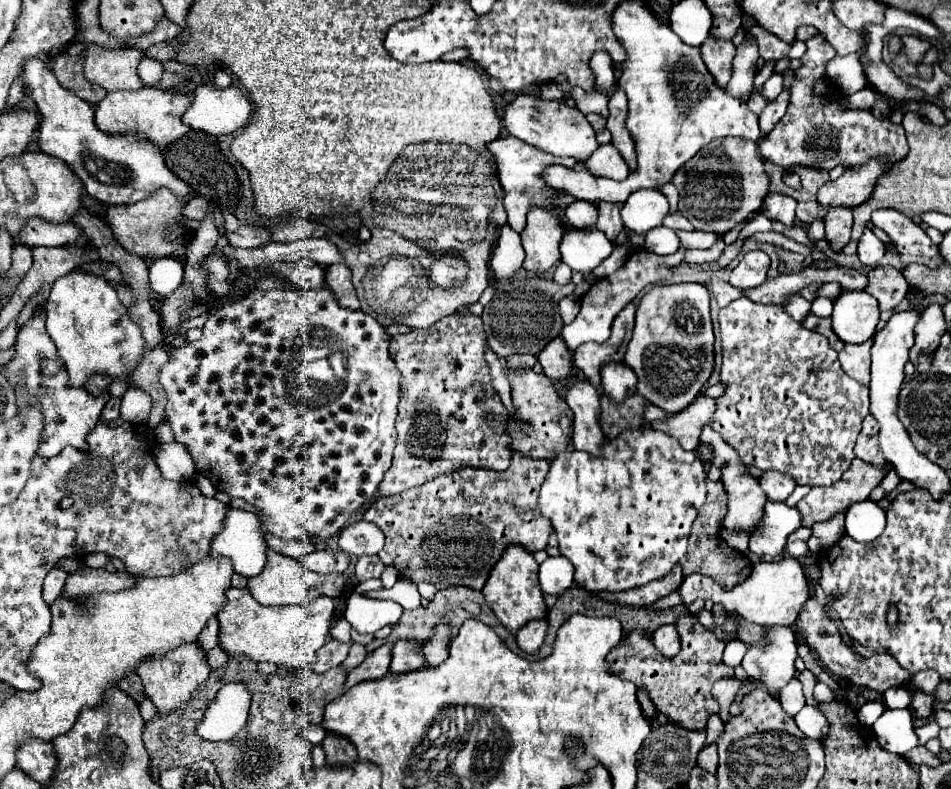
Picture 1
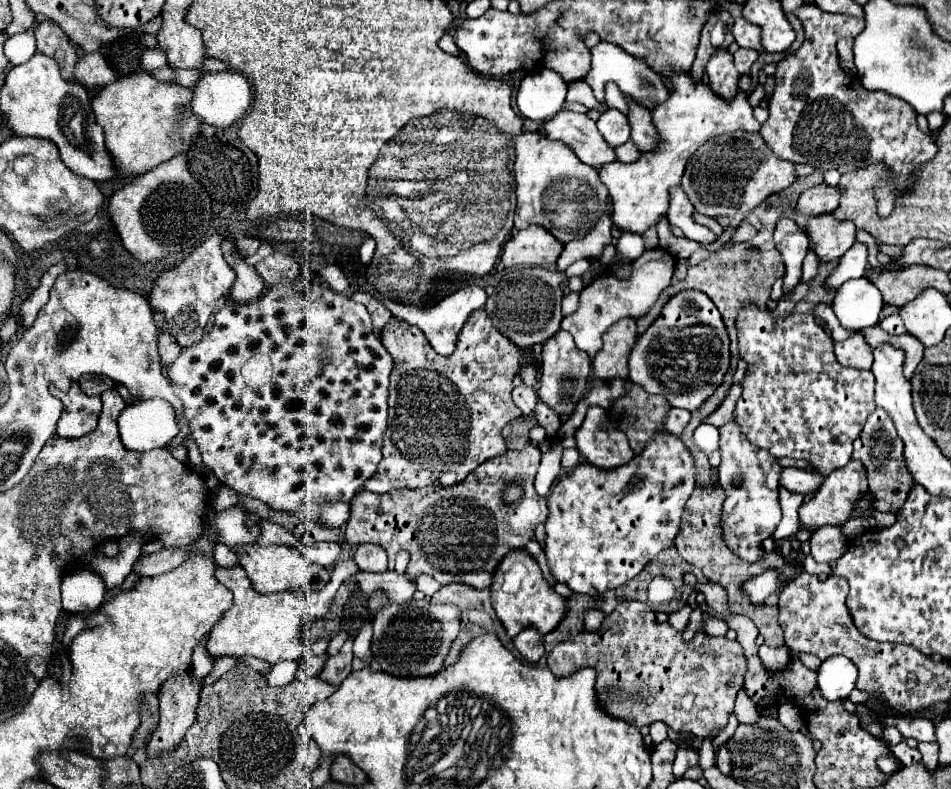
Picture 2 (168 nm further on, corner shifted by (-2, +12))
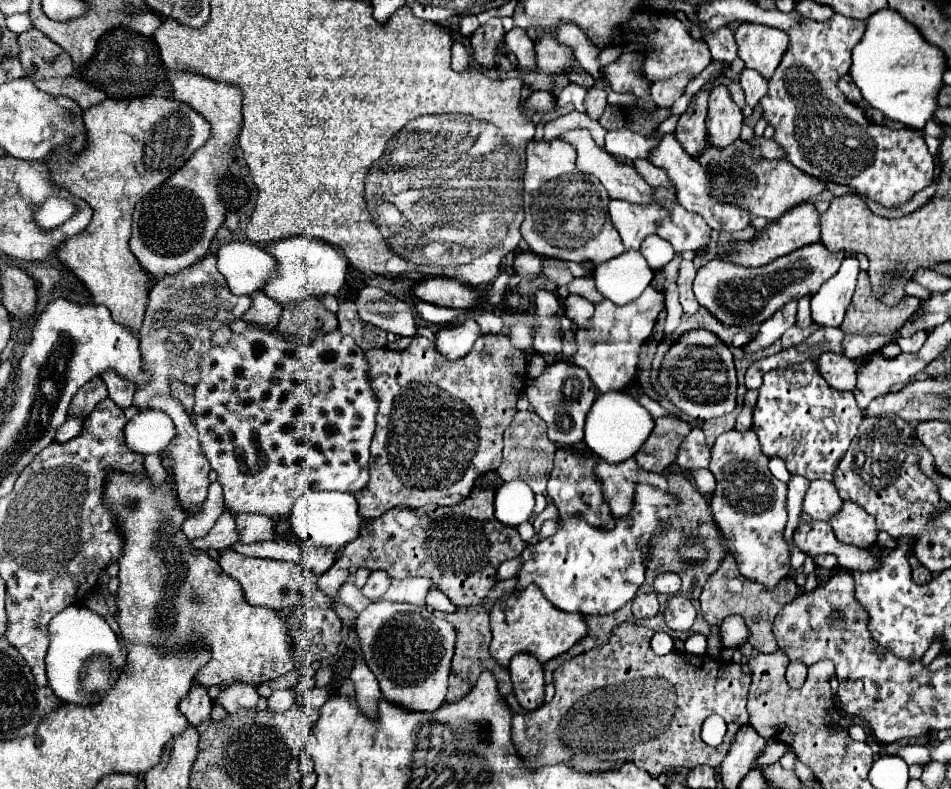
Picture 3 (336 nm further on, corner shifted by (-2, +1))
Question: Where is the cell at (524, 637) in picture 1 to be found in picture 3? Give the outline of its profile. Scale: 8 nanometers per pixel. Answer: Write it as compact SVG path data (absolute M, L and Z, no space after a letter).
M516 654L510 660L510 676L514 684L514 694L520 706L526 710L534 710L544 700L544 676L542 664L532 654Z

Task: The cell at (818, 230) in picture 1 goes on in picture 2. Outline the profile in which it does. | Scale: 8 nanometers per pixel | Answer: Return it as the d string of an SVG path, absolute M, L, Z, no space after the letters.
M808 251L806 259L804 259L804 273L802 273L802 283L810 283L816 275L818 275L818 259L812 251Z

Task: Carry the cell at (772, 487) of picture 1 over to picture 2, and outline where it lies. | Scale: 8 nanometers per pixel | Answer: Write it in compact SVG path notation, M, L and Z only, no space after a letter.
M786 467L780 477L782 487L786 487L792 493L802 493L802 495L816 493L822 483L824 483L824 475L812 473L808 469L794 469L794 467Z

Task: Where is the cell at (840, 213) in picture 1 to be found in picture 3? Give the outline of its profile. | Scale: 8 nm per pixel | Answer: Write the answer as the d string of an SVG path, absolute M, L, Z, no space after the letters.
M816 242L802 246L792 254L780 256L760 268L736 266L714 258L698 268L694 280L694 296L704 308L708 308L724 324L738 324L750 328L762 324L788 300L802 298L806 294L816 294L818 288L838 272L844 256L848 256L848 252L844 250L832 252L822 242Z

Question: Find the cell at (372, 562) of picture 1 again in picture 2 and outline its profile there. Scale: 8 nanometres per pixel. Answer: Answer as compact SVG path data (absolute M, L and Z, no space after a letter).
M360 545L356 549L354 561L362 571L370 571L370 573L384 573L388 569L386 551L378 545Z

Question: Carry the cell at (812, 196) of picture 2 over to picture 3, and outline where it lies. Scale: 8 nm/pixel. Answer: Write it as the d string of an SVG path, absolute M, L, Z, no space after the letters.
M806 202L806 204L794 206L792 210L788 210L776 224L764 230L754 242L734 246L730 250L728 260L740 266L764 266L772 262L772 258L778 258L780 254L790 254L792 250L798 250L800 246L806 246L806 244L814 244L818 240L820 240L820 212L816 210L812 202Z

